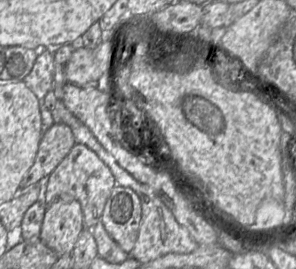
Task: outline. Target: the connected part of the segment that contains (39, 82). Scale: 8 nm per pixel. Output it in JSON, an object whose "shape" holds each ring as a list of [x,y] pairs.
{"shape":[[[41,49],[32,70],[23,79],[39,99],[43,121],[43,134],[55,123],[51,111],[45,106],[45,96],[53,89],[54,71],[55,62],[52,51]]]}

